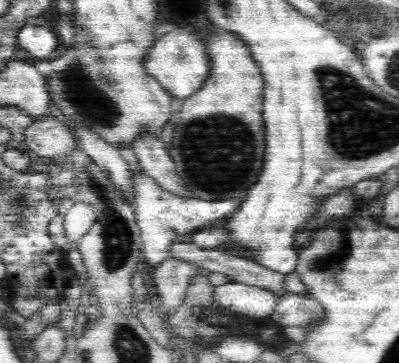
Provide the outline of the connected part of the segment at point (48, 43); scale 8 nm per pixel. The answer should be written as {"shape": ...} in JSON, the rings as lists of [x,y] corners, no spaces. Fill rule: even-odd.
{"shape":[[[24,25],[17,34],[17,44],[36,61],[52,56],[59,43],[57,32],[52,27]]]}

